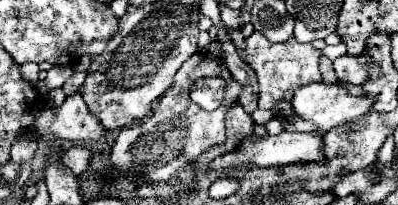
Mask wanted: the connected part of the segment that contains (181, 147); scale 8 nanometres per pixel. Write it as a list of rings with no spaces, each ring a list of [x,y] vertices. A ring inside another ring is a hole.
[[[201,52],[193,54],[177,72],[175,84],[171,86],[171,90],[163,94],[163,98],[155,102],[155,110],[145,120],[141,120],[143,124],[135,124],[127,130],[121,130],[113,146],[111,160],[117,164],[119,170],[131,168],[131,170],[145,172],[147,168],[147,174],[153,180],[171,178],[181,168],[193,164],[197,156],[203,154],[207,148],[215,144],[223,144],[223,140],[227,138],[225,136],[225,114],[227,114],[227,108],[231,108],[231,104],[237,102],[239,94],[241,94],[241,84],[231,78],[231,72],[227,70],[221,58],[209,58],[207,54],[201,54]],[[199,76],[220,76],[226,80],[223,104],[213,112],[199,108],[189,98],[189,88]],[[139,162],[145,162],[145,166],[141,166]]]

